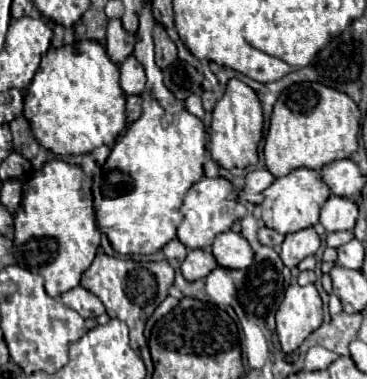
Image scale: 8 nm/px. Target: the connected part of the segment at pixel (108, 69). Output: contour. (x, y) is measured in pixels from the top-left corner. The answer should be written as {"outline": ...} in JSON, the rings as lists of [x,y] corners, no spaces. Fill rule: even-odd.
{"outline":[[[79,40],[61,48],[49,48],[43,56],[39,72],[25,92],[25,118],[41,146],[55,154],[87,154],[97,146],[113,146],[119,132],[125,128],[125,92],[119,86],[119,66],[111,62],[105,46],[95,40]]]}

